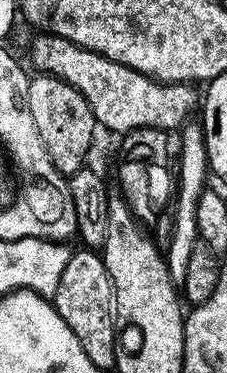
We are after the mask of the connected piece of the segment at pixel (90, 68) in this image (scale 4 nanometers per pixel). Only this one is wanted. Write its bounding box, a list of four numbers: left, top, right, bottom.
[29,33,199,133]

